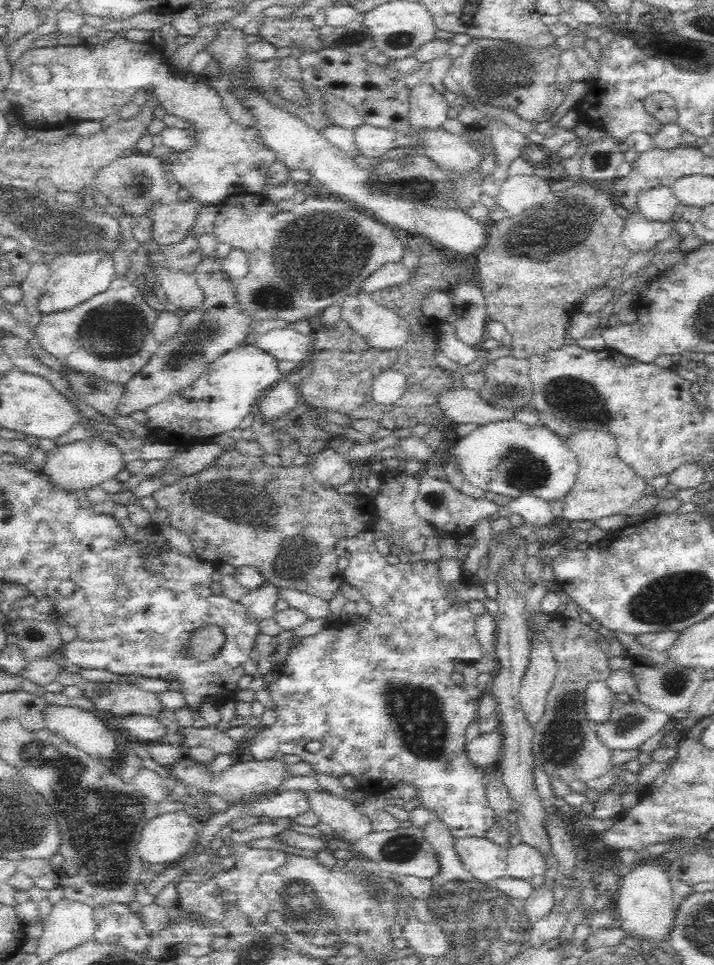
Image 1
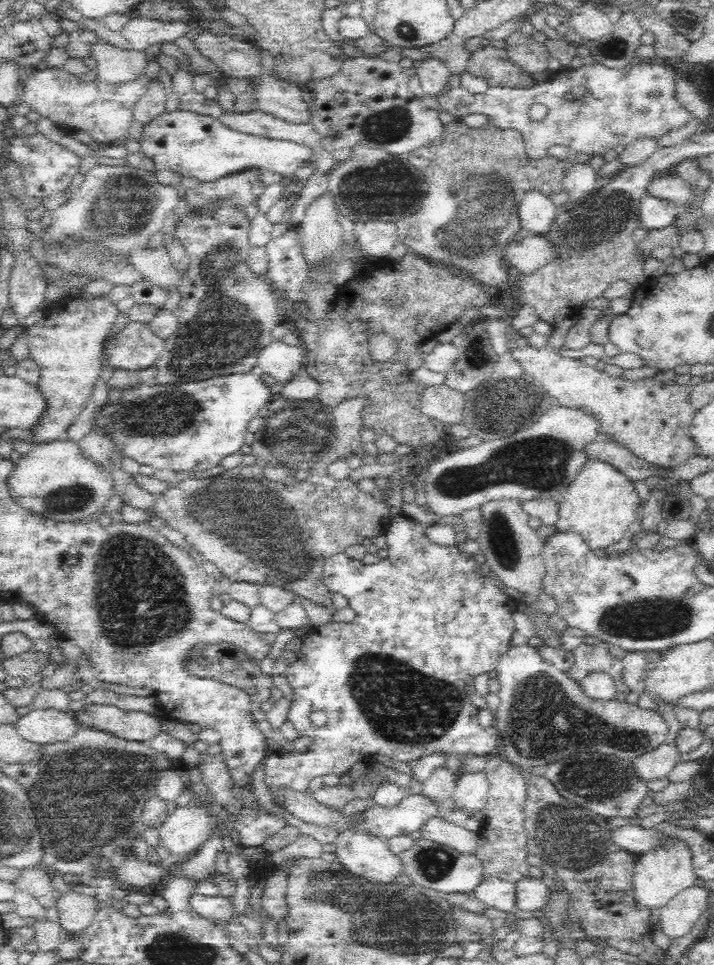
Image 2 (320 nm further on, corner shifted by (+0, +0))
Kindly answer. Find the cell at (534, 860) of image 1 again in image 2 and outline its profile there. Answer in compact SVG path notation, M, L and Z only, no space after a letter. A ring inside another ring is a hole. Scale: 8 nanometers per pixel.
M523 876L515 882L516 885L516 908L520 915L525 912L541 910L547 900L549 882L538 878Z

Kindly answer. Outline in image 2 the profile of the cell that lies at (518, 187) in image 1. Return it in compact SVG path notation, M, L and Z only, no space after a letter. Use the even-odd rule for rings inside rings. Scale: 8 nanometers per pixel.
M528 189L522 193L517 202L519 230L522 236L541 235L548 230L554 220L557 206L549 197L536 189Z

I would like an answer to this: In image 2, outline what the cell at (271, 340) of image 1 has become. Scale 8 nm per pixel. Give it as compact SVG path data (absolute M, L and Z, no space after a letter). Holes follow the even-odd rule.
M273 340L258 351L256 368L262 368L262 373L272 374L283 385L294 376L296 366L302 366L303 360L302 348Z

